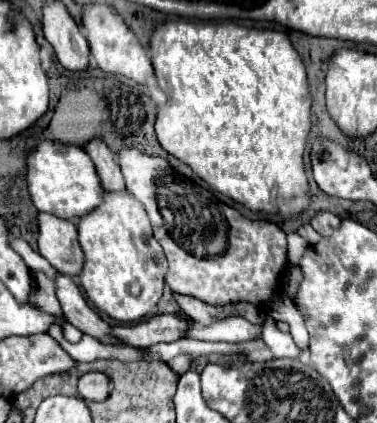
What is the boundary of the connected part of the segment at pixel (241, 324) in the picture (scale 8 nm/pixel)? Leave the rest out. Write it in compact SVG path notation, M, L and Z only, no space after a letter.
M234 316L234 318L214 322L206 328L196 324L185 334L185 337L210 340L210 342L246 342L254 338L254 324Z

